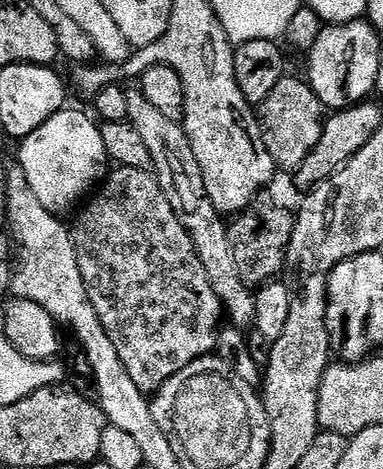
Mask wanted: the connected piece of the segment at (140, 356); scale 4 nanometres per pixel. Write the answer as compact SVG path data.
M122 166L115 170L83 204L84 212L77 217L76 227L74 223L71 228L72 240L86 293L94 305L94 313L98 313L98 321L102 321L102 329L106 329L106 337L114 341L114 349L118 349L130 381L140 391L155 393L174 373L217 350L222 308L210 277L206 277L206 269L202 269L202 261L198 261L194 241L190 241L190 233L186 233L182 221L170 209L155 174Z

